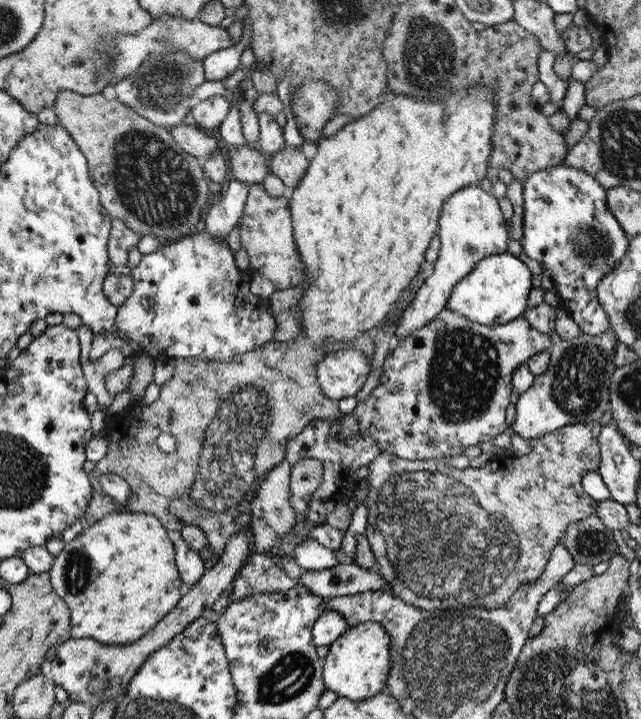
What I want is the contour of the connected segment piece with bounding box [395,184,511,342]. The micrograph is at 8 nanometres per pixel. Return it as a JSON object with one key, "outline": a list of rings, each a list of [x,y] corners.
{"outline":[[[480,184],[464,187],[444,201],[437,232],[441,245],[434,274],[425,281],[412,302],[404,308],[395,333],[398,342],[414,330],[428,325],[434,316],[444,310],[454,286],[468,276],[480,260],[507,253],[508,242],[511,239],[506,229],[507,221],[502,214],[499,200],[492,193],[484,191]]]}

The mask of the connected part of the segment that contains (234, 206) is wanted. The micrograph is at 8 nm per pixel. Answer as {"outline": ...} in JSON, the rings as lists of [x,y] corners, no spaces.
{"outline":[[[228,180],[223,187],[224,194],[221,195],[221,200],[213,204],[212,209],[207,209],[204,219],[206,223],[201,230],[206,234],[212,234],[214,238],[227,238],[244,214],[250,186],[242,180]]]}

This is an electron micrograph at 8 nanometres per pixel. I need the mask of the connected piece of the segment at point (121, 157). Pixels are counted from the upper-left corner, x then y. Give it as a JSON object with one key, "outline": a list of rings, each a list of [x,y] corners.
{"outline":[[[62,89],[57,94],[53,109],[58,123],[70,132],[74,143],[78,144],[85,156],[90,156],[89,175],[94,176],[93,183],[102,188],[101,203],[110,208],[110,216],[122,219],[138,236],[150,234],[158,237],[162,246],[182,239],[188,234],[188,230],[192,230],[190,234],[195,234],[196,222],[200,222],[202,210],[211,192],[208,192],[208,184],[198,160],[174,140],[170,128],[154,124],[118,99],[108,100],[101,92],[82,95],[70,89]]]}

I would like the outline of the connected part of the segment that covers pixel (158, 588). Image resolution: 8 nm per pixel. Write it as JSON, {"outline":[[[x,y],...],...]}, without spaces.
{"outline":[[[110,513],[65,544],[47,573],[52,588],[72,613],[72,638],[132,644],[177,606],[185,590],[174,566],[174,546],[168,534],[154,515]]]}

